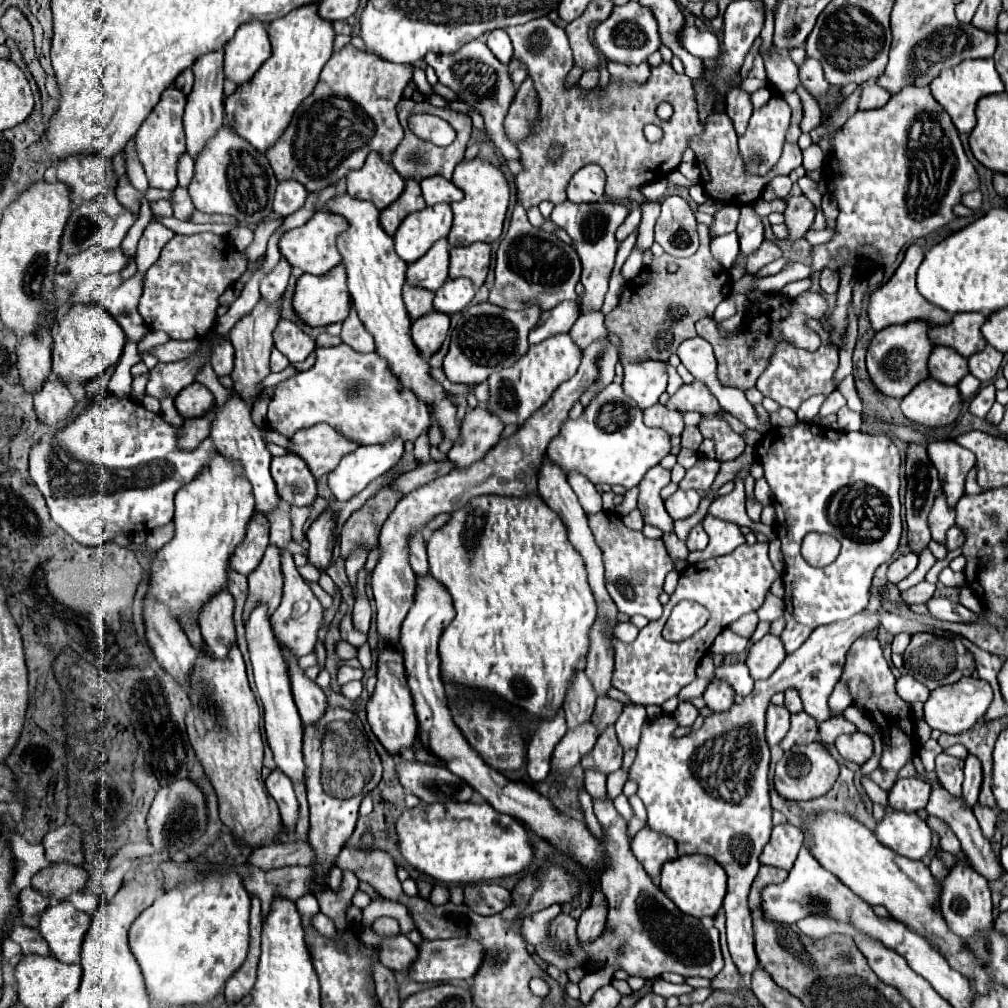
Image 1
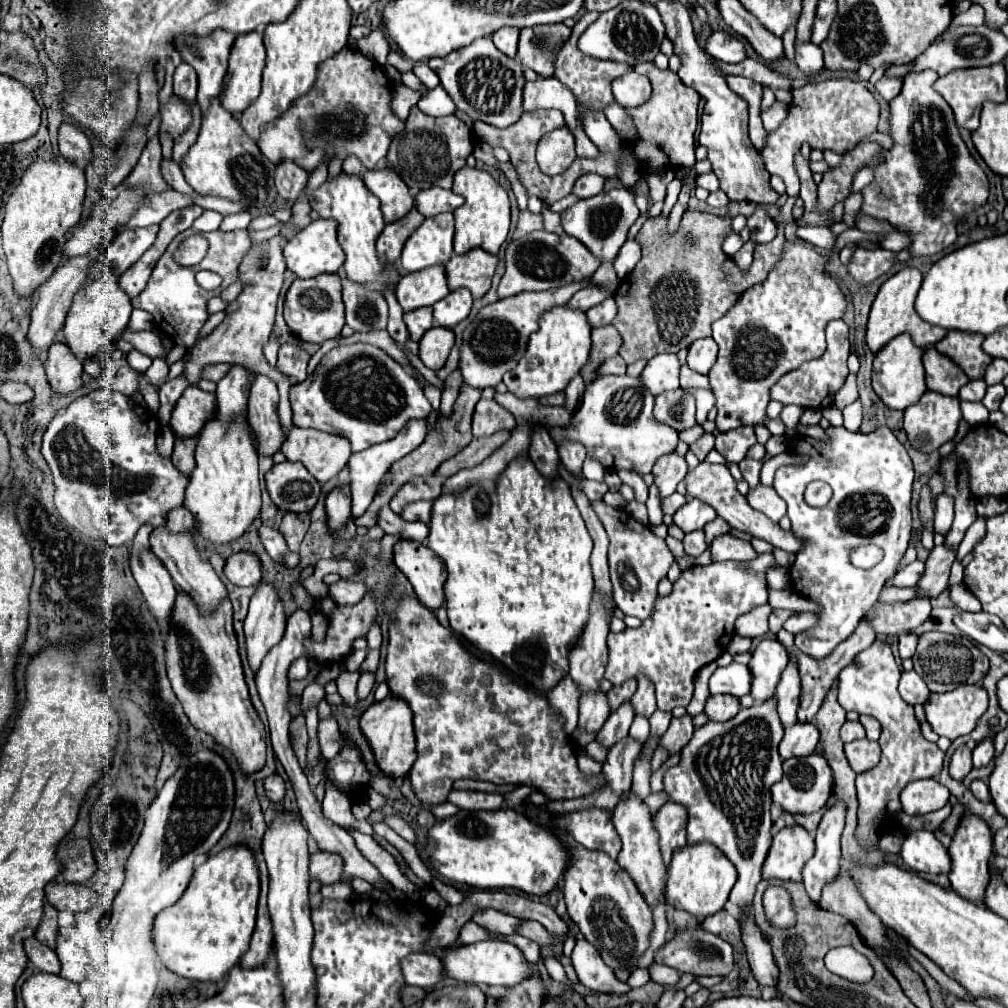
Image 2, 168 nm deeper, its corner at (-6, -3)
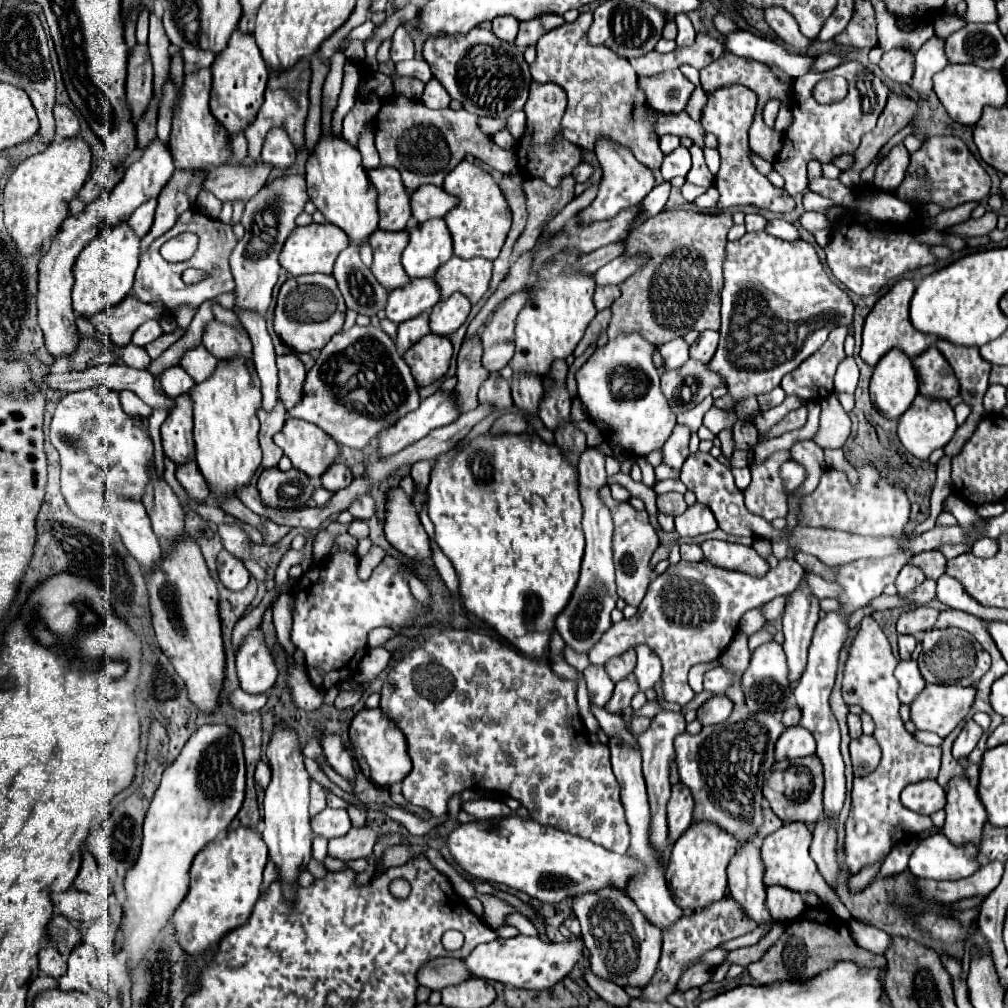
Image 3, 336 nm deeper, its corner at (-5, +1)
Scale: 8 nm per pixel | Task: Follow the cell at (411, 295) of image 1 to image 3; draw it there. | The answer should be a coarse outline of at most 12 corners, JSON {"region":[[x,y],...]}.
{"region":[[429,312],[399,324],[397,350],[429,334]]}

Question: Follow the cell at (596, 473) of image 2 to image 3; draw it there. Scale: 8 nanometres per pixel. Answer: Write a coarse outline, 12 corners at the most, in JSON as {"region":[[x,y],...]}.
{"region":[[581,454],[587,538],[575,594],[555,628],[587,654],[617,602],[613,522],[599,500],[605,454]]}

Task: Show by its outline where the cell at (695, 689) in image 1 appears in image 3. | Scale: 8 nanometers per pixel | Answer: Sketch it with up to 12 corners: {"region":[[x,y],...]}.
{"region":[[727,668],[705,674],[703,686],[713,694],[725,694],[737,676]]}

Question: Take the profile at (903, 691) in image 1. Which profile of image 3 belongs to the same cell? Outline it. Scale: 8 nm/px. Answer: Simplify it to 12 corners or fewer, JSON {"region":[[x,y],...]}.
{"region":[[915,660],[895,668],[901,704],[911,704],[927,686]]}

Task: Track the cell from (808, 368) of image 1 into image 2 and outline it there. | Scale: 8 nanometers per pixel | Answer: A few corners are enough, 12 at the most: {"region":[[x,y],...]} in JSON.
{"region":[[832,320],[824,356],[784,374],[772,400],[822,410],[848,376],[848,326]]}

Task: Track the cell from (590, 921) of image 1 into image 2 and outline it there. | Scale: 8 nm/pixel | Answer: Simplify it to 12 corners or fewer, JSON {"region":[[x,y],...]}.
{"region":[[578,940],[570,958],[580,984],[626,994],[590,942]]}

